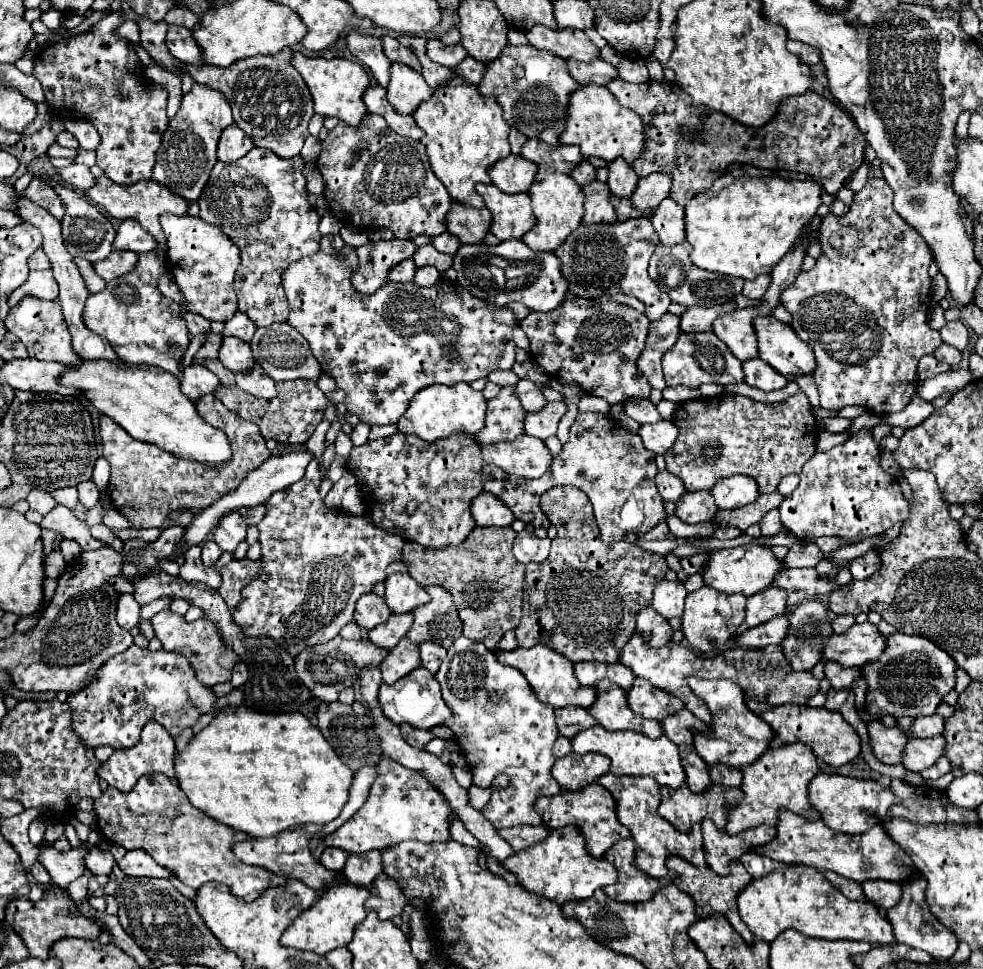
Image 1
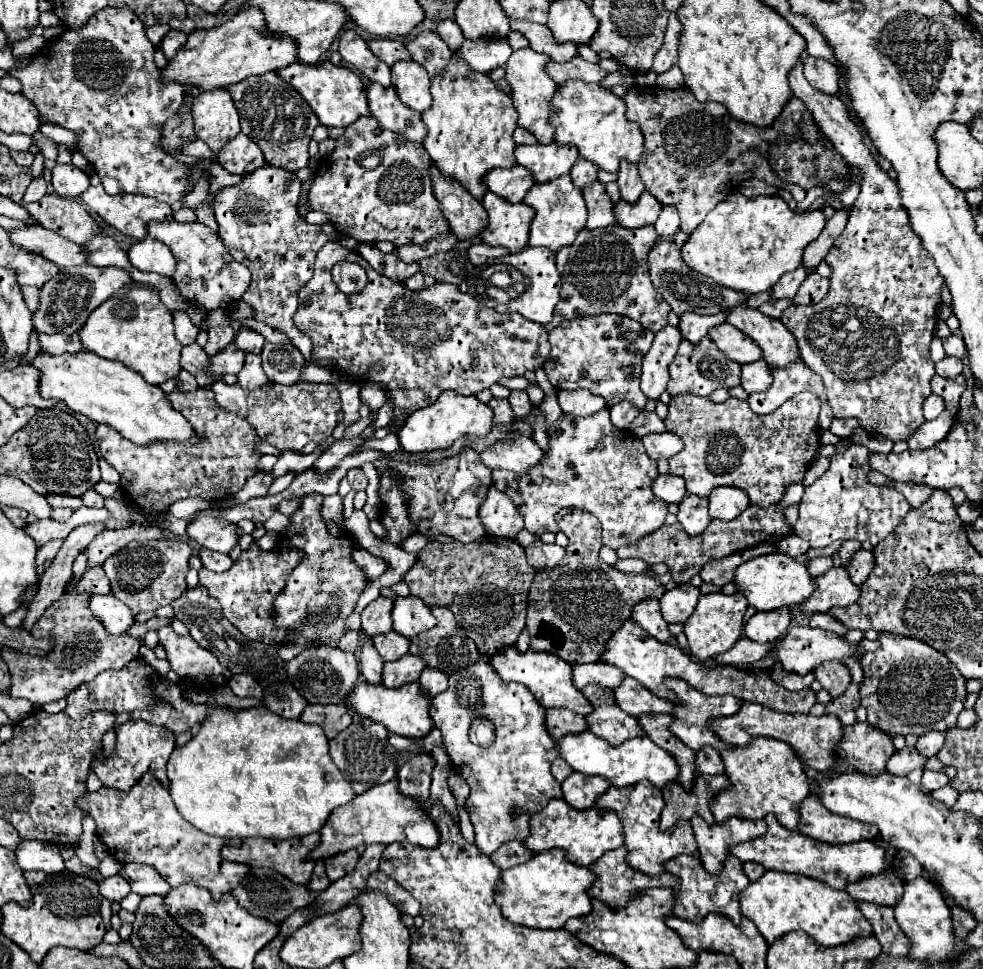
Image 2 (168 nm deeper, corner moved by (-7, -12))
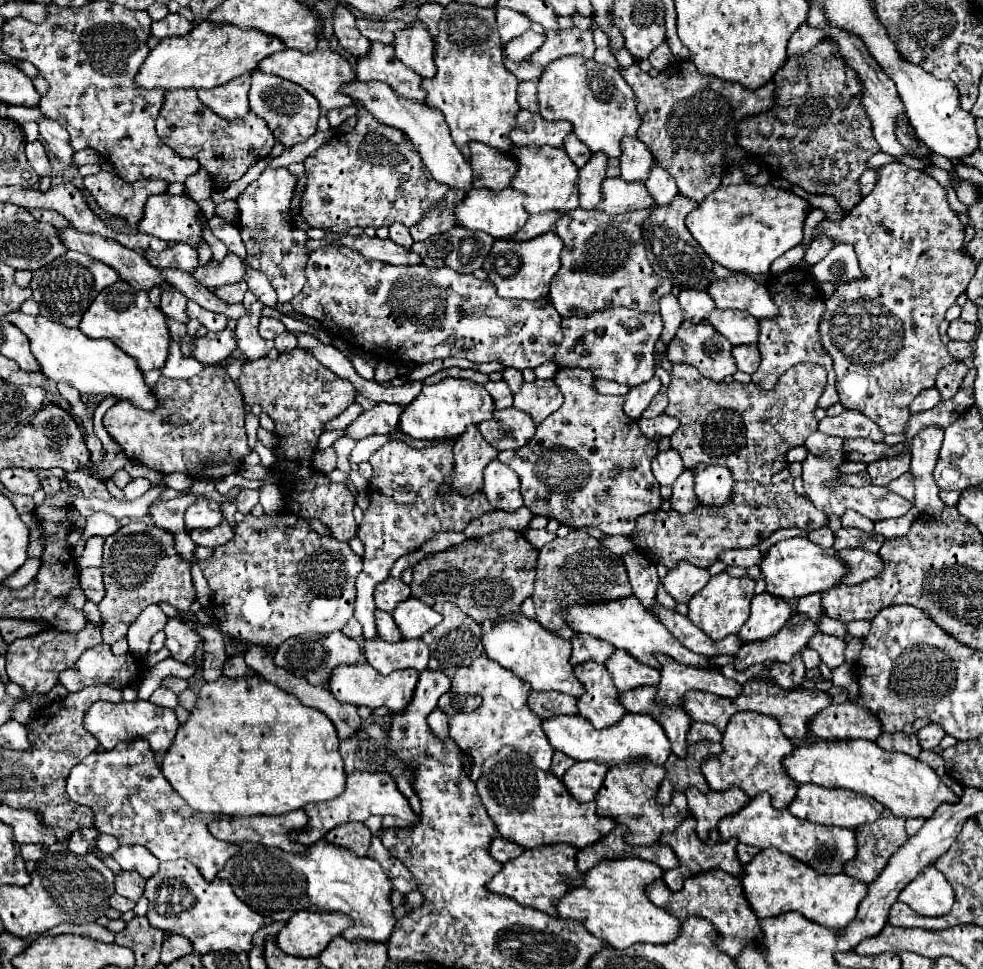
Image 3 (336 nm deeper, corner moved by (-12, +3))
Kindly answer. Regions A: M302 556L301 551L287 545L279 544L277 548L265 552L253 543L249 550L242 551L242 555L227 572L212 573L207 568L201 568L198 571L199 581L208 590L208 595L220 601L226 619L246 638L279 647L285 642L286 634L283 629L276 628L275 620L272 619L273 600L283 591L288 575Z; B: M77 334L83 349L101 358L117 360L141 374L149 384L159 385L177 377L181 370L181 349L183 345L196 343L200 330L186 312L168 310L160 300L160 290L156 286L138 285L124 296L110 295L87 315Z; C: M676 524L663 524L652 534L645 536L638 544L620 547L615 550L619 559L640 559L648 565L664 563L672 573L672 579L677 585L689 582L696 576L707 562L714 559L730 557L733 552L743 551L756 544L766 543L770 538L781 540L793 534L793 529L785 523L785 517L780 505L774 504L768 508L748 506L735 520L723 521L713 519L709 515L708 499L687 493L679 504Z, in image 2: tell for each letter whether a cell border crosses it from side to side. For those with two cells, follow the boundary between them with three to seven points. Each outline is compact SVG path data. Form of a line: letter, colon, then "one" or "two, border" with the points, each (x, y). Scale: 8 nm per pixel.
A: one
B: two, border (173, 313), (172, 326), (174, 335), (183, 344)
C: two, border (713, 519), (696, 535), (685, 531), (677, 522)

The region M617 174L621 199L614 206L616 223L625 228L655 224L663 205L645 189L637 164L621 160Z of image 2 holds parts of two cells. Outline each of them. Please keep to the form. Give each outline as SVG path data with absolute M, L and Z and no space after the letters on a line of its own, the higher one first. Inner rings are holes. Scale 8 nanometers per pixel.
M621 160L617 174L621 200L629 203L637 202L645 190L637 164L633 164L629 160Z
M645 189L635 203L619 200L614 206L616 223L625 228L641 228L655 224L660 216L662 203Z

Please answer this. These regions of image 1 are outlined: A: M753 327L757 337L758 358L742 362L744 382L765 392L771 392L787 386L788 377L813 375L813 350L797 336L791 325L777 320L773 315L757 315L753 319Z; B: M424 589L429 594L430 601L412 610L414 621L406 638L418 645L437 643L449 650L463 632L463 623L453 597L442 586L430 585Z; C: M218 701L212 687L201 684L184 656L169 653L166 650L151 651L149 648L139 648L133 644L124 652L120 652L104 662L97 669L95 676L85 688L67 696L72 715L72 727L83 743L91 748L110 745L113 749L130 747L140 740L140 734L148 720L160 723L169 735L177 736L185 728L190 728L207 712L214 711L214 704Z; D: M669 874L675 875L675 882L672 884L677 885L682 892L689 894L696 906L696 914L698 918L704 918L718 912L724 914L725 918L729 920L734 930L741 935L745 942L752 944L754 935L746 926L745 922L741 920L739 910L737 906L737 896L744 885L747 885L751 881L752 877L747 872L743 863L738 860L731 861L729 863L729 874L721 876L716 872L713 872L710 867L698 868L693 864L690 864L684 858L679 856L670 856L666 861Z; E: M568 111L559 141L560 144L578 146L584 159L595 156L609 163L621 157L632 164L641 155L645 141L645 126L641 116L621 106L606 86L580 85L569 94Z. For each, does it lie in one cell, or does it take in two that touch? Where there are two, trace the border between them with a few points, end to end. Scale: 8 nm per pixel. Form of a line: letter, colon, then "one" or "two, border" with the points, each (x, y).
A: two, border (758, 358), (760, 357), (776, 371), (787, 377)
B: one
C: one
D: one
E: one

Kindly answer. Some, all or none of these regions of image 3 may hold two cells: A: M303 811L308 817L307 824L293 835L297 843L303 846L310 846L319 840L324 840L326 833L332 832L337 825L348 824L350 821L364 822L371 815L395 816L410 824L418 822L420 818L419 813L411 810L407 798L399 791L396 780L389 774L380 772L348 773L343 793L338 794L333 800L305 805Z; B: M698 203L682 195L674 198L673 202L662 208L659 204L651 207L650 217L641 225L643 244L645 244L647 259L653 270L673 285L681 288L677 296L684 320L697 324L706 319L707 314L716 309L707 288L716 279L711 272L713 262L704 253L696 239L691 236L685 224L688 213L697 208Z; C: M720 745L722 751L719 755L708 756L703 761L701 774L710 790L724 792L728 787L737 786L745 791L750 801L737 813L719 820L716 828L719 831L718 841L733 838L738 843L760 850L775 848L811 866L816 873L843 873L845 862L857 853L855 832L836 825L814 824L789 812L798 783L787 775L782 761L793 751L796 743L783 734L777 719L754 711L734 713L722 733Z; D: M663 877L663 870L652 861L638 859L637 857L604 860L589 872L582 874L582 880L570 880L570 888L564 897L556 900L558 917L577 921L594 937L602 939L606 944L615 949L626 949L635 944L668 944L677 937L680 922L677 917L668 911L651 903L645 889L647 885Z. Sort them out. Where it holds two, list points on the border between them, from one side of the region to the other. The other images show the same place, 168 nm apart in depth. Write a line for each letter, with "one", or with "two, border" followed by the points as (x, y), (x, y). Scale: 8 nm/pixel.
A: one
B: two, border (681, 290), (695, 287), (706, 290)
C: two, border (750, 798), (764, 791), (770, 797), (771, 804), (774, 807), (787, 808)
D: one

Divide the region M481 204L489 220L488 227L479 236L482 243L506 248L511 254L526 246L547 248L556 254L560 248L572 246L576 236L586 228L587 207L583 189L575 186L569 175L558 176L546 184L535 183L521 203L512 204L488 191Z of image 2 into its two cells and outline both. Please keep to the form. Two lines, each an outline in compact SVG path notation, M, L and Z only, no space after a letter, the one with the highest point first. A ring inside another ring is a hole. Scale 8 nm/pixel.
M569 175L558 176L546 184L535 183L523 201L535 210L527 246L547 248L556 254L560 248L572 246L576 236L586 228L587 207L583 189L575 186Z
M488 191L483 204L488 214L488 227L479 236L482 243L506 248L511 254L520 252L528 245L530 224L535 210L524 201L512 204Z

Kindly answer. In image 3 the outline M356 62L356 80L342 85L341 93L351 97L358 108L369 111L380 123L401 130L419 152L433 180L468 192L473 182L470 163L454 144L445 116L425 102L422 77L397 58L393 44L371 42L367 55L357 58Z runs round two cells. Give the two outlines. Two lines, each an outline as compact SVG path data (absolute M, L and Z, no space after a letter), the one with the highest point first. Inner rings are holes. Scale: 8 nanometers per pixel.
M371 42L367 55L357 58L356 62L356 80L382 81L389 84L398 95L425 102L422 77L397 58L393 44Z
M353 80L342 85L340 90L347 97L351 97L358 108L369 111L380 123L401 130L419 152L433 180L448 185L450 188L462 189L464 192L472 188L473 173L470 163L454 144L445 116L441 114L441 111L429 106L426 102L409 100L408 97L398 95L389 84L382 81Z

